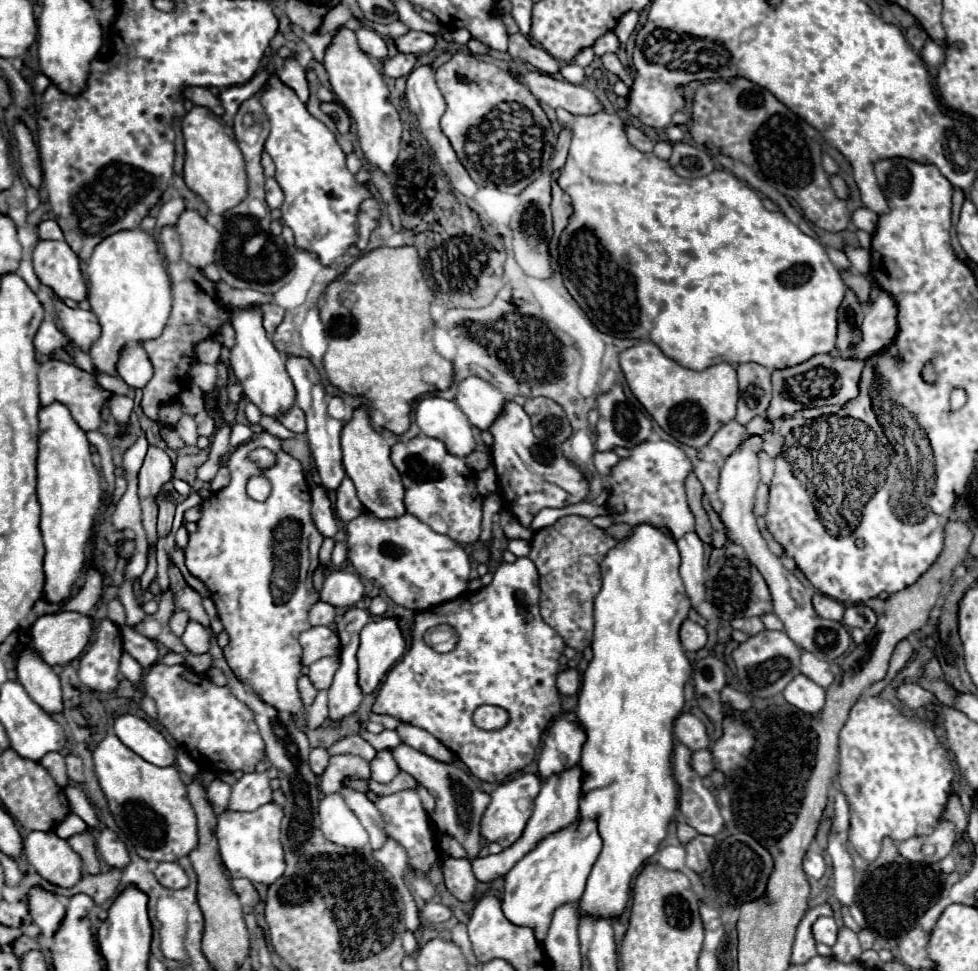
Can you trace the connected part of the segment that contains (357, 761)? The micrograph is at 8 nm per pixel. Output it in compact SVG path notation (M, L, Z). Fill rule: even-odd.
M353 754L331 756L327 770L319 778L319 788L323 794L337 792L347 780L369 780L369 762Z

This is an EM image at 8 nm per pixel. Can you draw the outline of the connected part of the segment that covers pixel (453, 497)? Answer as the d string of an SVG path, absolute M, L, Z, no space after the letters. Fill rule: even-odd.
M417 436L405 442L397 442L391 448L393 466L399 470L405 486L405 508L435 532L449 536L459 544L473 544L481 532L481 504L473 504L479 498L473 472L463 458L451 456L441 440L429 436Z

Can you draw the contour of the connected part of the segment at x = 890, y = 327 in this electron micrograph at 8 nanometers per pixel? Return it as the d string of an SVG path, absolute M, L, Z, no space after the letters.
M881 292L875 304L867 310L861 324L861 340L847 352L853 360L863 360L869 354L885 348L897 334L897 306L895 300Z

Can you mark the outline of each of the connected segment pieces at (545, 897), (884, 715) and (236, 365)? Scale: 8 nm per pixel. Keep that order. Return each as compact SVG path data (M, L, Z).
M589 820L583 830L573 822L569 828L543 838L515 868L505 876L505 888L501 898L501 910L505 918L515 926L527 926L533 930L535 940L543 942L551 926L553 912L563 906L577 902L583 894L587 876L601 852L599 832L595 820Z
M863 694L841 728L839 750L839 784L851 810L847 838L857 854L871 862L885 836L903 842L935 830L951 794L953 764L947 748L921 718L905 716L881 696Z
M259 308L235 310L233 328L235 328L237 344L231 348L231 368L237 376L237 382L243 388L243 394L249 402L253 402L261 410L261 414L279 420L295 404L295 388L283 364L285 356L275 350L275 346L263 332Z

